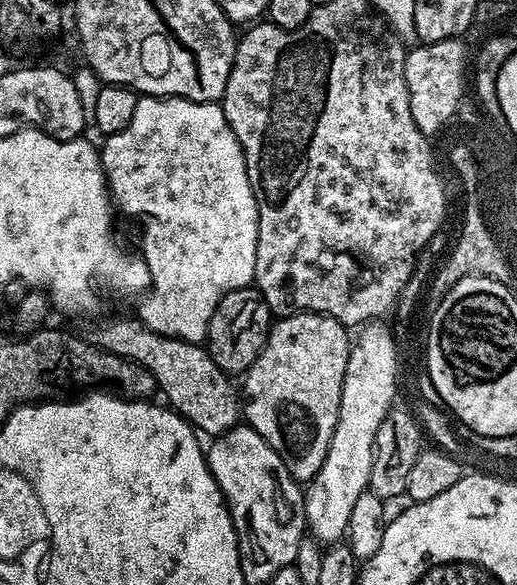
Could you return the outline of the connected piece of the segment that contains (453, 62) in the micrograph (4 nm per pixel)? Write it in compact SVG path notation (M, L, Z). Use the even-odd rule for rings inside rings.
M458 38L436 43L419 43L407 51L405 85L409 89L409 109L413 113L413 121L417 125L417 129L421 129L421 133L428 137L434 137L439 130L440 134L447 127L447 122L456 109L456 102L461 99L461 85L466 76L463 74L466 71L468 74L469 71L469 55L467 59L467 51L463 48L463 42L462 38Z

